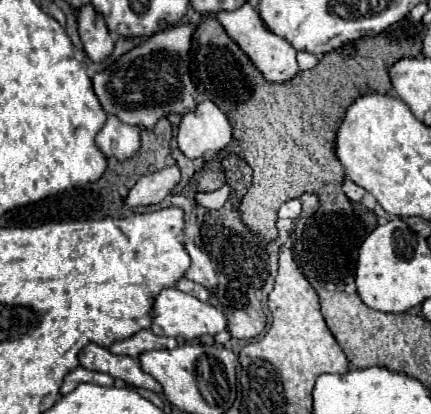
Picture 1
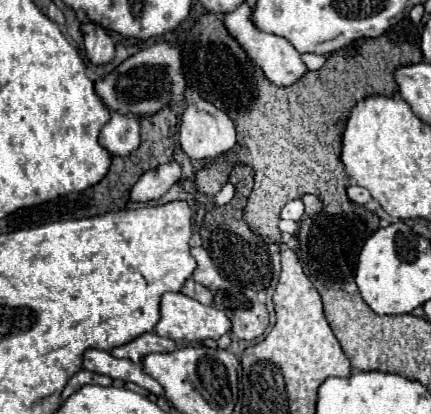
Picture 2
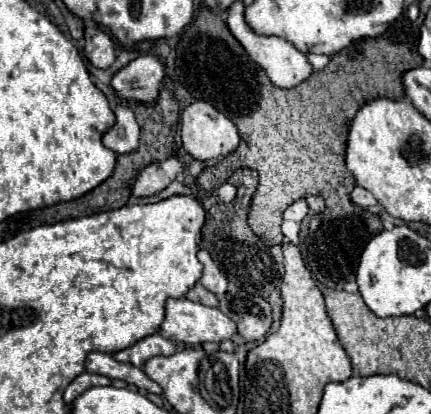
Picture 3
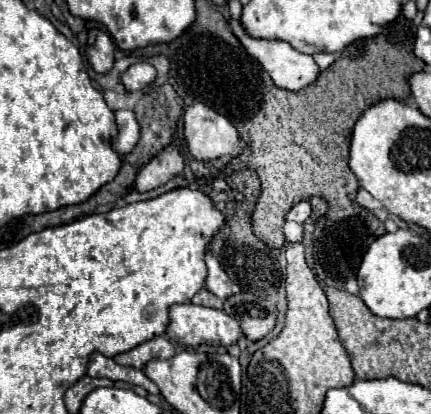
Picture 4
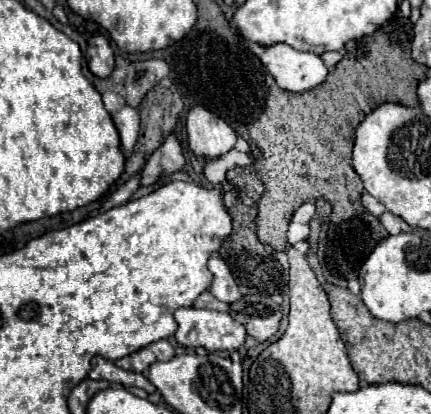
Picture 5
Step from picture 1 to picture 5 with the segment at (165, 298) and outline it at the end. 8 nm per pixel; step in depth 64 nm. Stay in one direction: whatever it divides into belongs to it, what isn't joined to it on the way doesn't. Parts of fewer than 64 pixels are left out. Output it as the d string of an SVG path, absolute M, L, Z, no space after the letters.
M178 308L174 312L178 322L176 340L186 348L206 348L206 350L226 350L234 352L244 346L248 336L244 324L236 322L228 312L198 310L198 308Z

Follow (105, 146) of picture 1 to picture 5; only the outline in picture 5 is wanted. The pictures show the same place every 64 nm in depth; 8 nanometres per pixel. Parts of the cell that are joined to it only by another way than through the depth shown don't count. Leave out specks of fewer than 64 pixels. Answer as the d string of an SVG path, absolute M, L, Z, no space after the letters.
M124 106L120 108L118 112L112 114L112 120L114 120L114 126L120 134L120 140L122 140L122 152L124 154L130 154L136 140L138 140L138 134L140 134L140 116L138 112L132 108L132 106Z

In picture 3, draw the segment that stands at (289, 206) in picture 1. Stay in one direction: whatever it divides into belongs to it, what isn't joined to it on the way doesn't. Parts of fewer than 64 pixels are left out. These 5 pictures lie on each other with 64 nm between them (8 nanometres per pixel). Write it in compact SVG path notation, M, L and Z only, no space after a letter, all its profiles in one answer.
M302 198L302 200L298 200L298 202L294 202L286 212L284 212L284 220L294 220L294 222L302 222L302 218L306 216L306 212L308 212L308 208L304 208L304 204L306 204L306 200Z

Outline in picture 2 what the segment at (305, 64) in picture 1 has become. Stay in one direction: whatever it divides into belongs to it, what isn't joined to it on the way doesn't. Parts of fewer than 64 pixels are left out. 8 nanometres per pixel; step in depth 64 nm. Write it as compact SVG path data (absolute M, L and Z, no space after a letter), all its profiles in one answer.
M302 54L302 60L308 66L308 70L320 70L324 66L324 62L326 62L326 56L320 56L320 54Z

